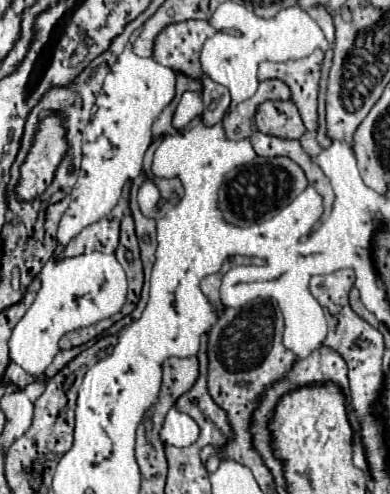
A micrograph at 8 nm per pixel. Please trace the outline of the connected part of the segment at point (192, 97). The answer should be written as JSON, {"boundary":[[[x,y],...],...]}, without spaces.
{"boundary":[[[187,91],[181,95],[181,101],[175,109],[173,115],[173,127],[185,127],[189,125],[195,117],[201,115],[203,109],[203,99],[201,99],[201,91]]]}

